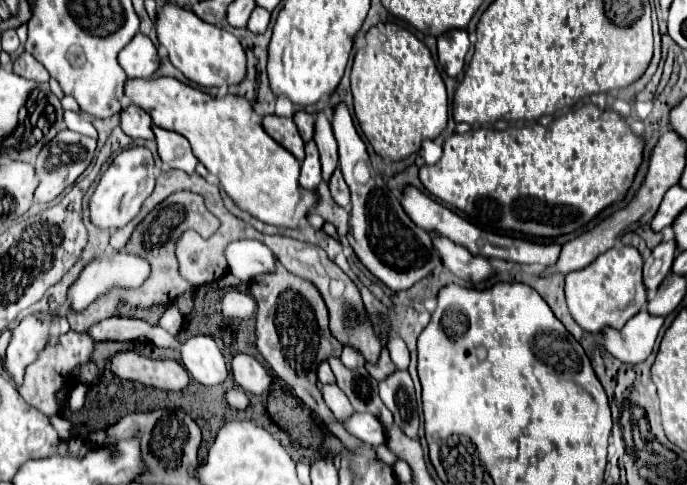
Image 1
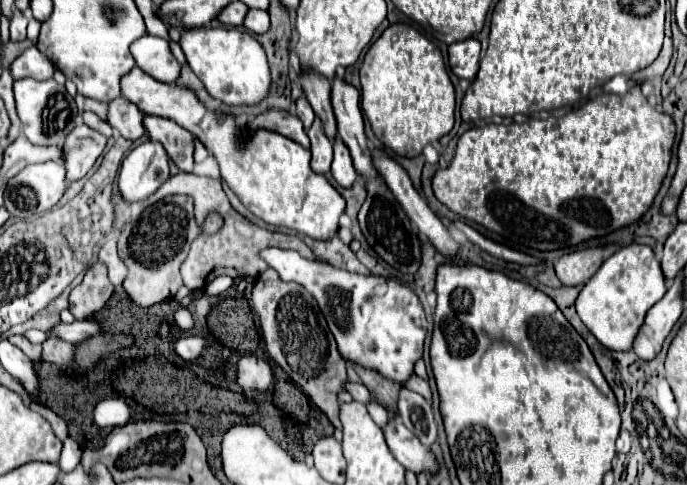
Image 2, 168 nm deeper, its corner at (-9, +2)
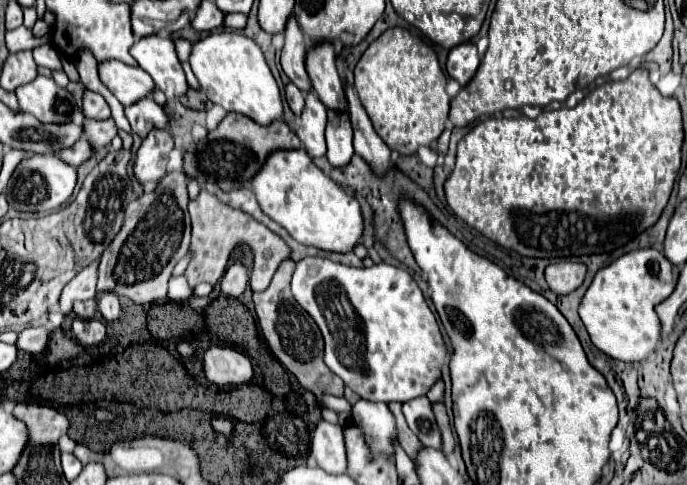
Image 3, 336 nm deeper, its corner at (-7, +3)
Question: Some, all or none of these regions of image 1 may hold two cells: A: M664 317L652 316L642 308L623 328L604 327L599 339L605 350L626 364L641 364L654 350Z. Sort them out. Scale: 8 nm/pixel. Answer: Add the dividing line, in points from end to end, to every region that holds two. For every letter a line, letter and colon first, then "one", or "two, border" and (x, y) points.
A: one

